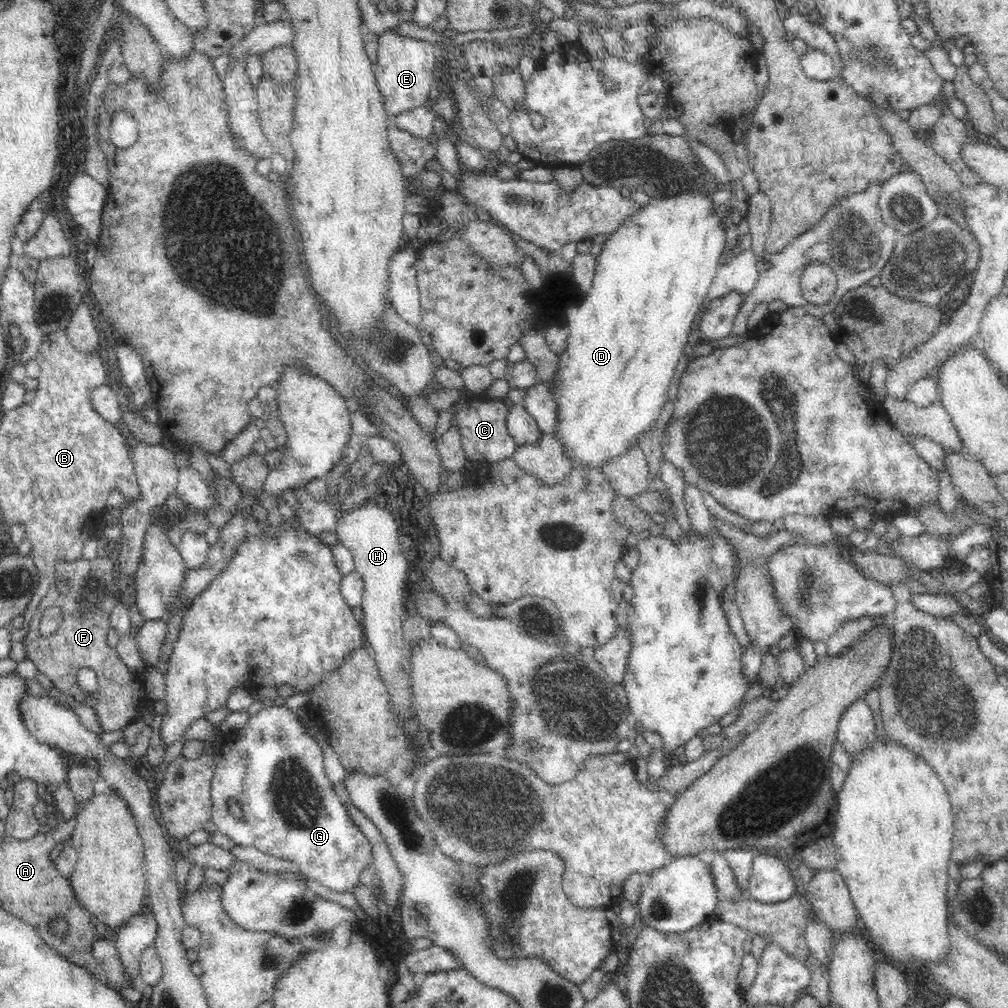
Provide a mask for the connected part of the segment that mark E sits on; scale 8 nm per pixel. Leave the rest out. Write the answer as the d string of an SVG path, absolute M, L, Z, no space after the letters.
M388 30L379 36L376 62L373 63L376 84L384 98L384 108L390 117L402 114L404 110L428 105L430 88L435 80L433 69L445 60L448 47L431 44L428 41L404 37Z

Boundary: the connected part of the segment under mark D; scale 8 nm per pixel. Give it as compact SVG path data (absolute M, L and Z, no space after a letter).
M698 189L664 198L650 197L640 213L608 235L596 258L590 291L581 304L566 311L570 332L553 380L558 422L552 433L561 440L571 462L600 469L614 456L628 452L642 434L655 426L668 402L672 376L683 356L690 328L716 277L725 240L714 201L706 191Z

